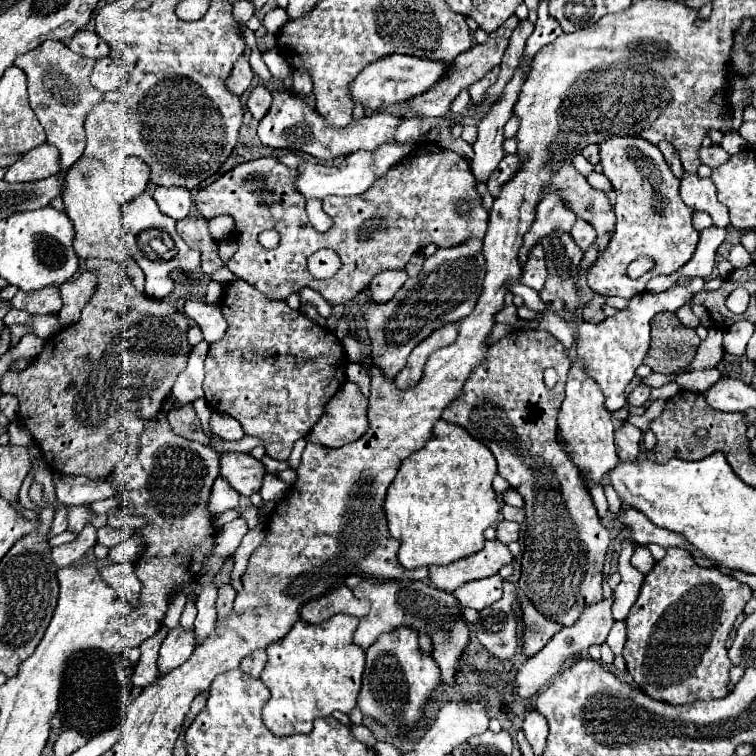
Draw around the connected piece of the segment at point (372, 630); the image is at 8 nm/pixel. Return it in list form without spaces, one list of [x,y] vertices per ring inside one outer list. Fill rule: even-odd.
[[[362,579],[358,587],[352,589],[356,597],[364,597],[370,601],[370,613],[360,619],[360,625],[354,633],[354,639],[360,647],[370,647],[378,635],[390,633],[396,627],[408,625],[416,627],[418,631],[426,631],[432,637],[434,651],[432,657],[442,671],[442,679],[446,683],[454,683],[454,673],[462,655],[462,649],[468,643],[468,627],[464,623],[460,605],[452,593],[444,593],[440,589],[430,587],[424,581],[376,581],[376,579]]]

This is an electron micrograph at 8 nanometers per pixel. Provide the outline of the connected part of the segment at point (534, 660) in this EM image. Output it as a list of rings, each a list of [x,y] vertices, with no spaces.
[[[614,593],[612,597],[602,597],[598,603],[592,603],[588,607],[584,607],[584,613],[580,615],[580,619],[572,625],[572,627],[562,627],[562,631],[558,631],[554,635],[554,639],[548,641],[548,645],[538,651],[534,657],[526,659],[524,665],[516,671],[515,685],[517,693],[522,698],[530,698],[536,695],[554,675],[560,673],[560,667],[564,665],[564,661],[576,653],[586,651],[590,645],[602,645],[606,641],[606,635],[614,623],[612,619],[612,603],[614,603]]]

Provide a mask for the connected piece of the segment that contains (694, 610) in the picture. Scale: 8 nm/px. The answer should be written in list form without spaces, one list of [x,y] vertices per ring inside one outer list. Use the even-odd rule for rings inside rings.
[[[668,549],[666,557],[658,561],[654,569],[644,577],[638,601],[632,605],[624,621],[626,645],[622,657],[626,659],[626,669],[634,683],[648,697],[672,705],[726,697],[730,693],[728,669],[732,667],[726,655],[726,639],[750,597],[752,589],[748,585],[736,579],[728,579],[728,575],[720,575],[720,571],[704,571],[704,567],[696,567],[696,561],[686,551]]]

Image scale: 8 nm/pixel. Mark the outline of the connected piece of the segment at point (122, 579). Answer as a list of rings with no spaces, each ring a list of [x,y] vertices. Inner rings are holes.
[[[116,563],[116,565],[110,565],[110,567],[102,567],[100,575],[119,594],[123,594],[132,607],[136,607],[142,583],[134,575],[134,565],[132,563]]]

